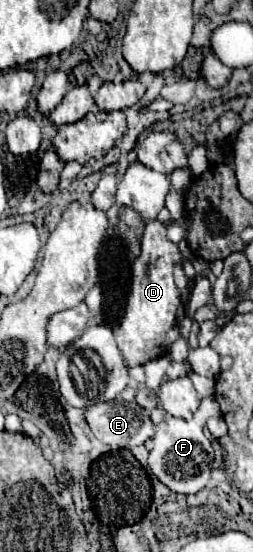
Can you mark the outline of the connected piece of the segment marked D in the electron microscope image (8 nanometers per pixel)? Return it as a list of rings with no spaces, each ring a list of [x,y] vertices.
[[[159,220],[147,222],[141,238],[141,254],[133,264],[133,284],[127,298],[125,316],[115,330],[117,346],[129,366],[143,366],[147,360],[167,354],[171,344],[181,336],[177,311],[182,302],[173,282],[173,262],[179,260],[179,246],[167,240],[165,224],[161,224]]]

